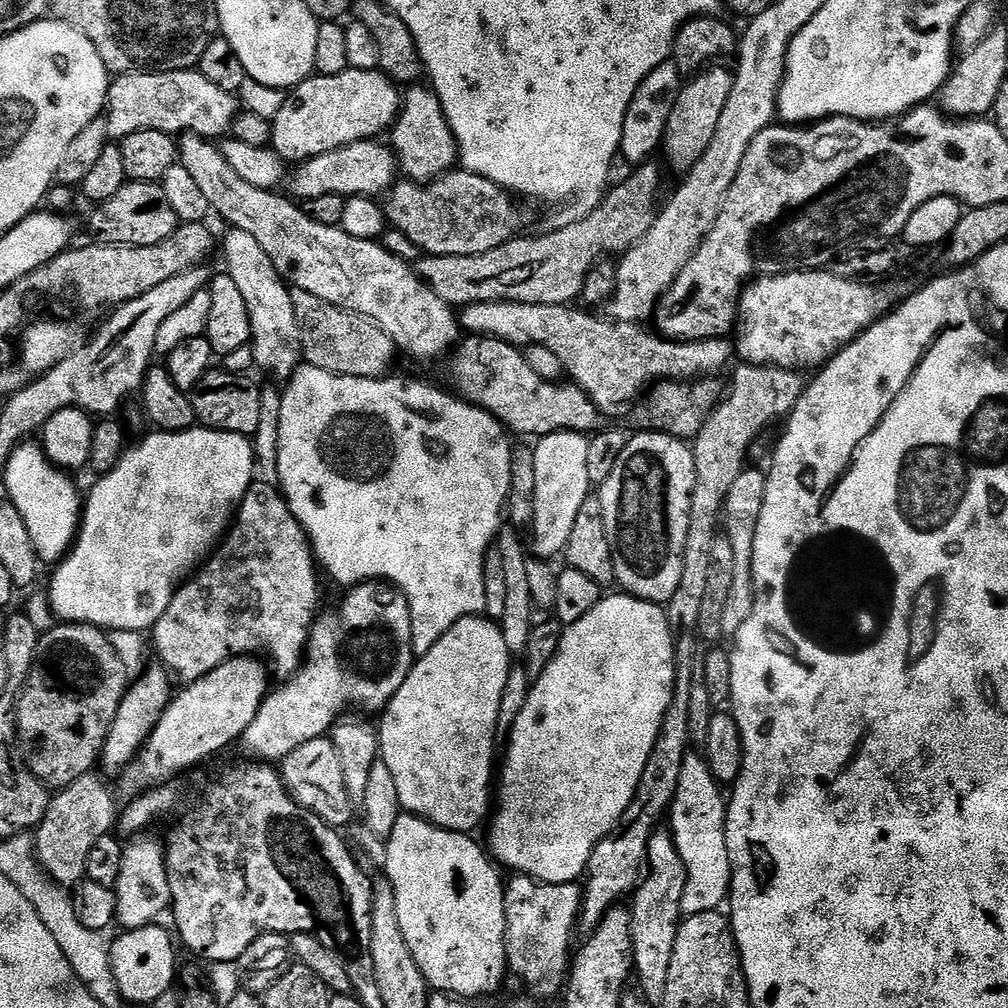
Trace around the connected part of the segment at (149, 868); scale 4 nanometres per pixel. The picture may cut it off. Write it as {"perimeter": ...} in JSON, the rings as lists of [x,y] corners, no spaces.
{"perimeter":[[[136,838],[133,840],[136,840],[131,845],[130,843],[125,847],[124,849],[124,857],[122,858],[122,874],[118,874],[118,882],[116,883],[116,887],[114,889],[116,894],[116,918],[115,923],[117,925],[121,924],[121,929],[124,930],[131,930],[133,928],[151,928],[153,925],[157,923],[156,920],[159,918],[160,915],[163,914],[163,912],[167,913],[169,909],[172,907],[172,890],[170,888],[170,878],[168,877],[168,857],[166,855],[166,848],[163,843],[160,844],[156,840],[140,840],[144,838]]]}

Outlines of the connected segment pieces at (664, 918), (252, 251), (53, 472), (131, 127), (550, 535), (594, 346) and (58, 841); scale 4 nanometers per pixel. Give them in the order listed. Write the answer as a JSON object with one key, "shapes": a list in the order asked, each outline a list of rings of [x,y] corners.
{"shapes":[[[[661,826],[656,829],[648,847],[648,871],[644,880],[636,889],[630,900],[630,911],[632,913],[632,941],[634,942],[634,976],[640,979],[644,987],[643,995],[648,998],[663,997],[666,990],[666,982],[670,974],[670,962],[674,958],[674,946],[676,936],[680,933],[682,917],[686,912],[684,895],[688,889],[688,871],[686,862],[682,862],[682,854],[678,854],[676,840],[667,827]]],[[[229,227],[228,233],[225,234],[224,240],[222,236],[222,252],[224,248],[224,264],[226,274],[230,278],[234,278],[234,282],[238,285],[238,291],[242,294],[242,298],[246,298],[246,310],[250,314],[250,322],[252,323],[252,339],[250,341],[255,363],[266,371],[273,372],[276,376],[291,377],[296,371],[302,360],[302,349],[300,347],[300,326],[296,322],[296,307],[292,301],[292,292],[283,276],[278,274],[278,270],[274,266],[274,262],[270,262],[270,258],[266,255],[266,250],[262,250],[262,246],[251,234],[246,234],[246,230],[238,230]]],[[[25,442],[15,448],[2,474],[7,499],[22,514],[30,540],[45,565],[59,565],[75,545],[82,519],[82,492],[76,489],[69,473],[48,461],[43,447],[36,442]]],[[[198,70],[125,72],[117,75],[108,89],[108,135],[116,142],[125,140],[130,134],[138,134],[138,130],[191,134],[216,142],[231,133],[237,115],[237,97],[214,86],[214,82],[210,82],[210,78]]],[[[555,432],[543,436],[533,449],[535,454],[534,522],[530,529],[536,535],[536,552],[540,556],[556,556],[567,549],[570,530],[582,502],[590,494],[592,485],[587,473],[589,439],[578,432]]],[[[495,300],[492,304],[463,305],[458,319],[461,329],[473,336],[492,336],[496,340],[505,340],[507,344],[536,345],[552,350],[558,356],[567,379],[577,384],[604,414],[630,403],[640,391],[643,393],[657,382],[712,378],[734,360],[734,344],[728,338],[669,340],[643,323],[631,324],[611,318],[599,320],[572,307],[568,304],[519,304]]],[[[96,774],[78,778],[70,787],[55,793],[49,810],[34,832],[36,854],[44,871],[61,886],[79,886],[85,883],[88,871],[86,862],[94,842],[109,835],[118,824],[116,796],[112,788]]]]}

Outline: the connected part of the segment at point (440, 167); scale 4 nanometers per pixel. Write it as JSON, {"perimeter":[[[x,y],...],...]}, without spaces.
{"perimeter":[[[412,86],[403,93],[402,115],[390,129],[390,147],[396,153],[402,172],[414,184],[431,184],[458,164],[456,139],[440,109],[440,99],[428,86]]]}

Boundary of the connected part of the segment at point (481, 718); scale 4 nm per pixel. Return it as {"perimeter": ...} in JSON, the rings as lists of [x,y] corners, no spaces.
{"perimeter":[[[479,615],[462,618],[413,663],[406,682],[402,682],[402,690],[383,709],[384,721],[378,724],[379,755],[382,763],[390,766],[390,774],[394,774],[394,786],[398,786],[400,807],[405,813],[421,816],[439,828],[465,834],[475,833],[475,828],[489,819],[494,804],[492,763],[496,760],[500,707],[510,667],[508,659],[510,653],[499,623]]]}

